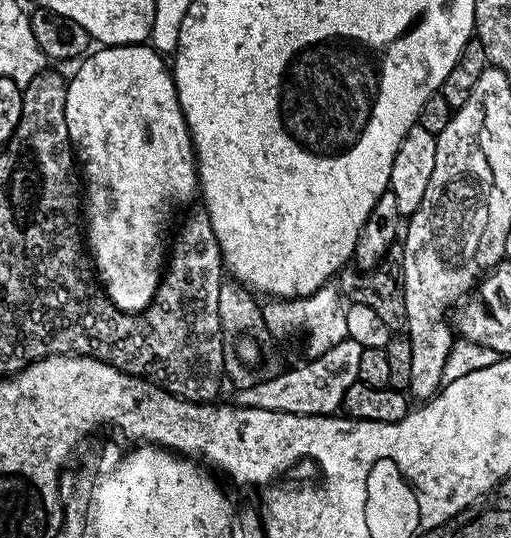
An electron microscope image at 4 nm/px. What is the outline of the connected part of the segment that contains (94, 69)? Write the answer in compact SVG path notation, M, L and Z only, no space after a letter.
M147 43L100 46L95 50L96 53L93 51L79 61L80 69L68 80L66 130L82 169L86 244L95 271L114 306L139 314L152 305L160 285L166 264L164 231L172 215L197 199L196 151L192 149L192 135L178 102L176 82L169 65L164 65L165 57Z

